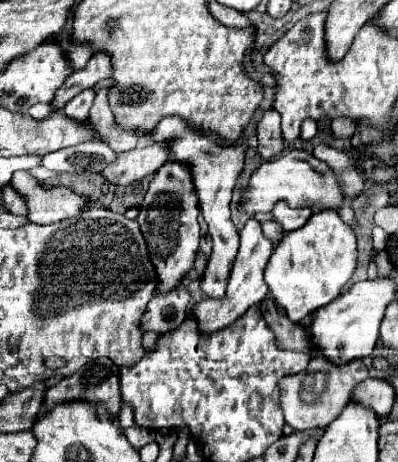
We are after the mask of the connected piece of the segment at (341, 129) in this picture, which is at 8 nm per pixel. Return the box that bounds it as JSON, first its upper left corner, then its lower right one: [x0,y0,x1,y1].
[332,118,354,138]

